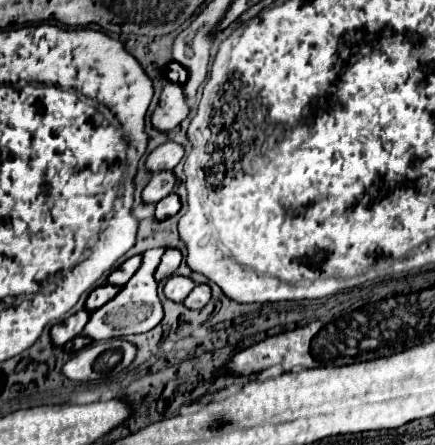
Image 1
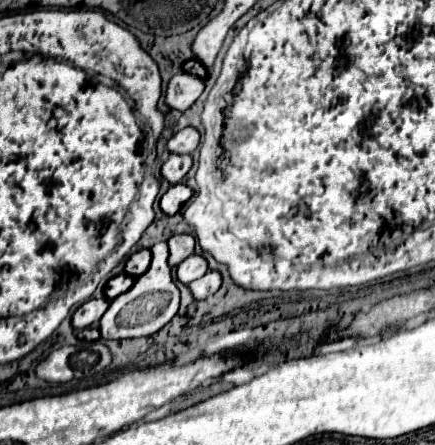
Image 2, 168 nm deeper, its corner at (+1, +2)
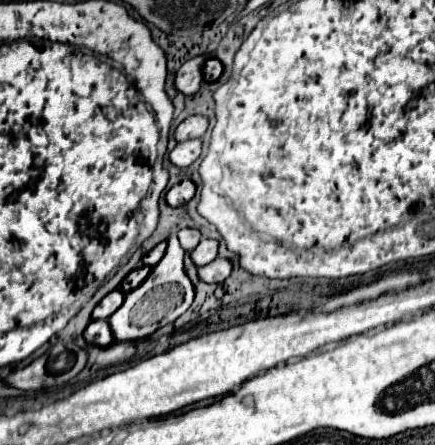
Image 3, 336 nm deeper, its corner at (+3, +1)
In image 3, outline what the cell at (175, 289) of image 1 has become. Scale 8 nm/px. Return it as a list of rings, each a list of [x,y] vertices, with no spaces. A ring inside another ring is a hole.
[[[201,238],[199,246],[191,252],[191,258],[197,266],[205,266],[211,260],[217,258],[217,250],[219,250],[219,242],[211,240],[211,238]]]

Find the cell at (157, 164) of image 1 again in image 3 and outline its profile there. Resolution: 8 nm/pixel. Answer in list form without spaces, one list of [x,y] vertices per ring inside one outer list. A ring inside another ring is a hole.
[[[195,114],[195,116],[189,116],[185,118],[177,130],[175,130],[175,138],[177,142],[183,142],[183,140],[189,140],[189,138],[201,138],[205,134],[209,126],[209,118],[203,116],[203,114]]]

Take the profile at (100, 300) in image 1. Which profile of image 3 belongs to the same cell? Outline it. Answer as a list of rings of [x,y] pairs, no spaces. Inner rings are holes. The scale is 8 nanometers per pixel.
[[[143,266],[143,268],[135,268],[133,272],[129,272],[127,276],[125,276],[125,280],[123,280],[123,284],[121,284],[121,290],[127,294],[127,292],[131,292],[131,290],[135,290],[147,276],[149,276],[149,272],[151,272],[151,268],[149,266]]]

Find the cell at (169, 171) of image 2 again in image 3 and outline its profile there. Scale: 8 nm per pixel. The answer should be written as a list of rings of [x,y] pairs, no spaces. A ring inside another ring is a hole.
[[[193,138],[193,140],[187,140],[187,142],[179,142],[173,148],[173,152],[169,154],[169,158],[175,166],[185,168],[185,166],[193,164],[199,158],[201,148],[203,148],[203,138]]]

